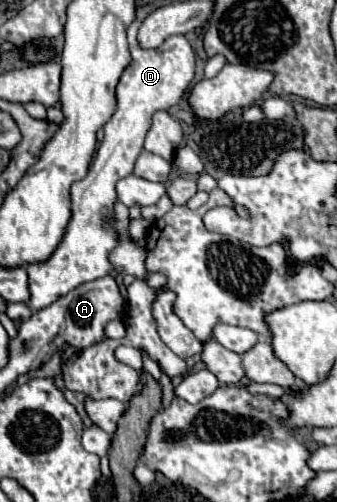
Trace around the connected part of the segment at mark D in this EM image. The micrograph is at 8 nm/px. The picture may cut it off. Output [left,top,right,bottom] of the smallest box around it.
[27,20,195,310]

